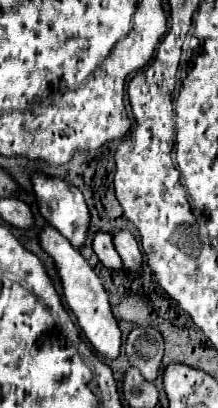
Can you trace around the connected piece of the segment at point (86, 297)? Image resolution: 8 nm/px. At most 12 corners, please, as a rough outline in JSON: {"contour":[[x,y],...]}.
{"contour":[[52,226],[38,234],[90,344],[118,358],[120,328],[82,254]]}

